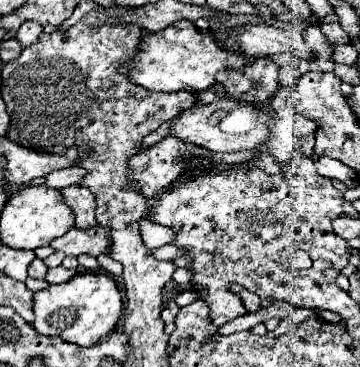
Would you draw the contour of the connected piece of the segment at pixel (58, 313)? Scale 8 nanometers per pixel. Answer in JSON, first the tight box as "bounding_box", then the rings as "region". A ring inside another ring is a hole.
{"bounding_box":[34,274,122,346],"region":[[[76,274],[68,282],[48,286],[34,294],[34,330],[42,336],[56,336],[78,346],[94,346],[94,342],[110,334],[122,316],[122,298],[114,280],[104,274]]]}

